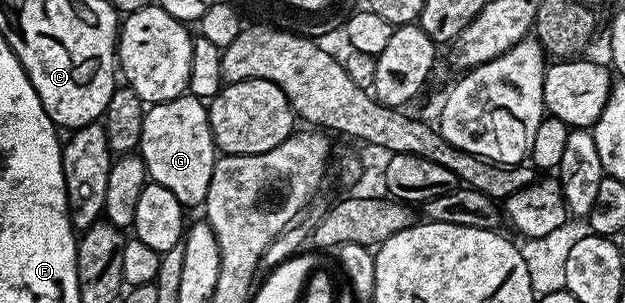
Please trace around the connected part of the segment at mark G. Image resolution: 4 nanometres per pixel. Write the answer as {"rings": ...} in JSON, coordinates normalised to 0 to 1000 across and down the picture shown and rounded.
{"rings":[[[301,307],[280,320],[274,333],[243,343],[232,373],[222,508],[232,538],[232,574],[243,601],[261,611],[261,624],[274,624],[274,637],[280,637],[280,650],[298,686],[307,690],[314,670],[315,680],[326,673],[331,624],[338,611],[338,571],[350,521],[347,472],[341,459],[334,409],[333,350]]]}

